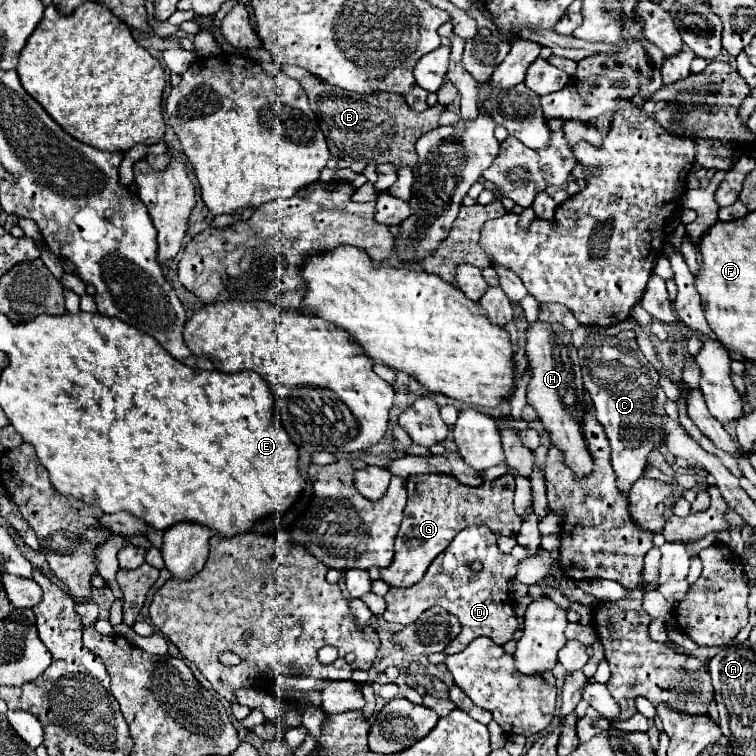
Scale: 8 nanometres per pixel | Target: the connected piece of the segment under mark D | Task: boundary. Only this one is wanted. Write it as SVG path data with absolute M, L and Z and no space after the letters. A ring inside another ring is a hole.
M467 526L451 540L451 546L447 546L447 550L443 550L443 554L439 554L435 562L431 562L425 576L417 584L409 588L391 588L385 594L387 610L383 618L387 622L407 626L415 622L421 612L437 604L449 614L457 616L461 624L459 636L443 650L445 654L457 654L477 636L489 636L503 646L519 628L517 616L511 606L511 596L507 592L507 584L515 578L515 572L517 560L499 550L495 534L487 526ZM473 562L481 564L479 572L471 570Z

